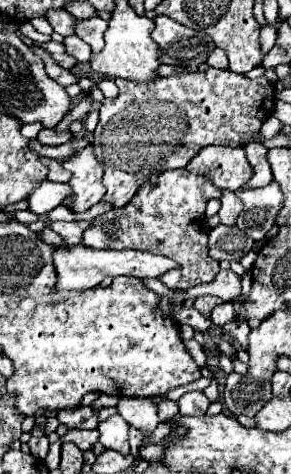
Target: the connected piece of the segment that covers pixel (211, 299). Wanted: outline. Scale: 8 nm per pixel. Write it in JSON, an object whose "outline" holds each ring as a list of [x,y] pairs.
{"outline":[[[199,296],[199,298],[195,300],[193,308],[195,308],[195,310],[199,310],[203,316],[207,316],[207,318],[209,318],[211,310],[213,310],[217,304],[221,304],[221,302],[223,302],[223,300],[221,300],[221,298],[215,298],[215,296]]]}

